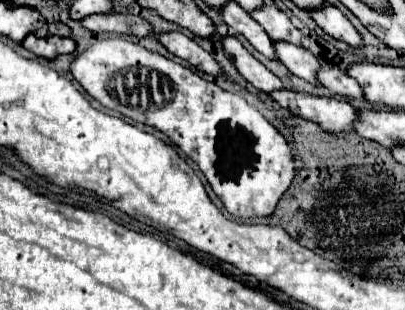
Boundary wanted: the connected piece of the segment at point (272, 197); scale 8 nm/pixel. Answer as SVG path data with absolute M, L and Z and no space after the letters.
M105 38L91 44L81 56L73 60L71 74L85 88L85 92L105 108L117 110L123 116L153 126L169 136L169 140L175 142L199 166L199 170L207 176L213 192L235 218L245 220L273 214L281 194L289 188L295 168L293 154L285 138L259 114L259 110L249 106L241 96L221 90L217 84L203 80L193 70L139 44L121 38Z

